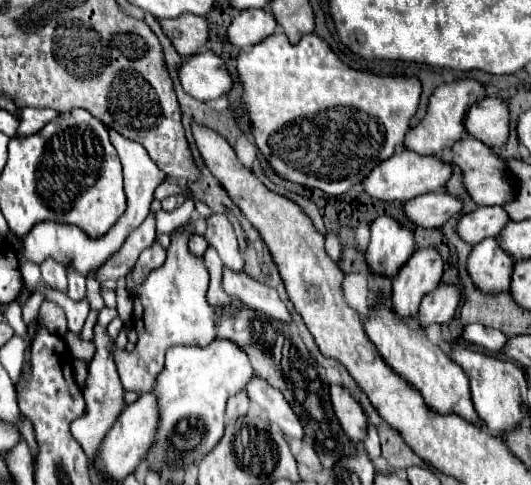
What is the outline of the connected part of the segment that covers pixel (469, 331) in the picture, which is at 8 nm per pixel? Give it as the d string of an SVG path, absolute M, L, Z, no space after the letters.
M482 324L464 326L464 340L478 344L478 346L484 346L496 354L500 354L504 350L504 342L508 342L508 338L500 330L494 330L494 328L482 326Z

